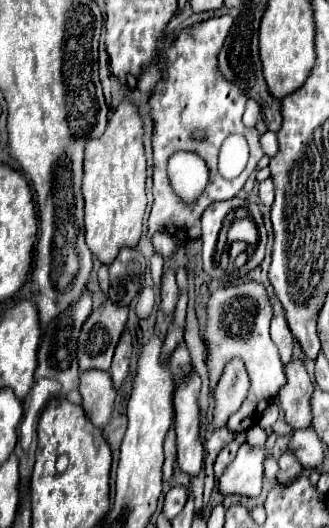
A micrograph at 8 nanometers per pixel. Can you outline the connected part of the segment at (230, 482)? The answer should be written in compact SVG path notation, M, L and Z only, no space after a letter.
M250 444L240 446L234 462L224 470L220 478L220 494L238 494L256 498L256 492L262 490L262 462L266 458L264 448L256 448Z

